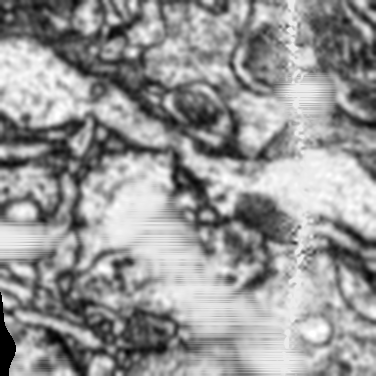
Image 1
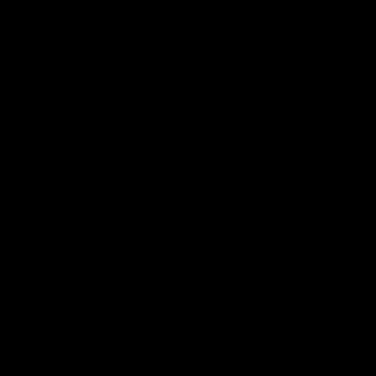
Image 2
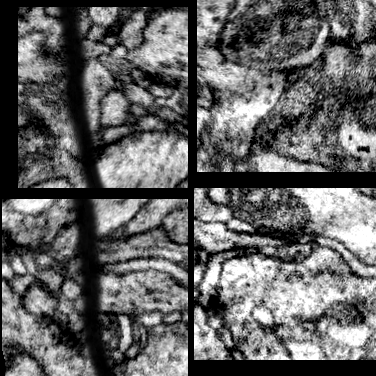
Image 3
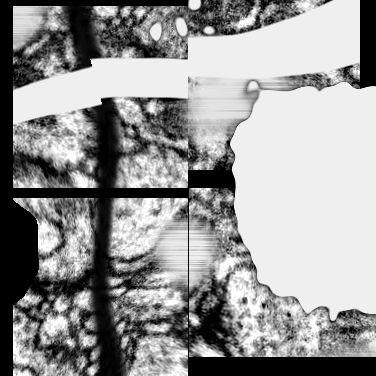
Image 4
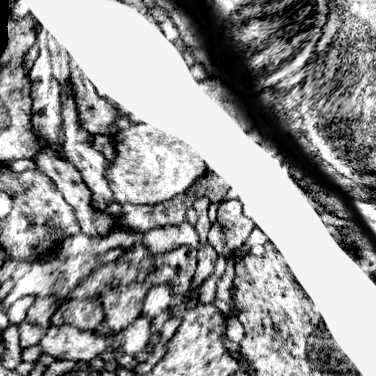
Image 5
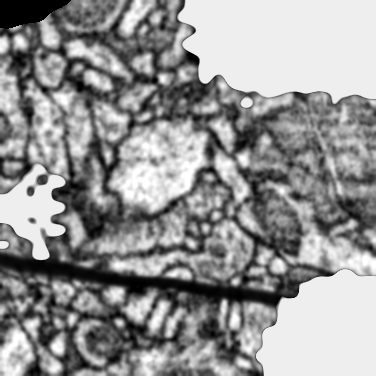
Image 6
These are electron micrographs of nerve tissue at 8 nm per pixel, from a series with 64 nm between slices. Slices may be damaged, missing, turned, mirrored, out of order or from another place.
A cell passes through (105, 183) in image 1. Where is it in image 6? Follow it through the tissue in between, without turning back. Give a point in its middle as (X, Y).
(161, 162)

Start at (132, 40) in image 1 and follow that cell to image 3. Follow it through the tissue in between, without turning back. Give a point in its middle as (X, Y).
(130, 34)

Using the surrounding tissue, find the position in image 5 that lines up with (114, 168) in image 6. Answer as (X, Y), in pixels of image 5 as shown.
(122, 160)

